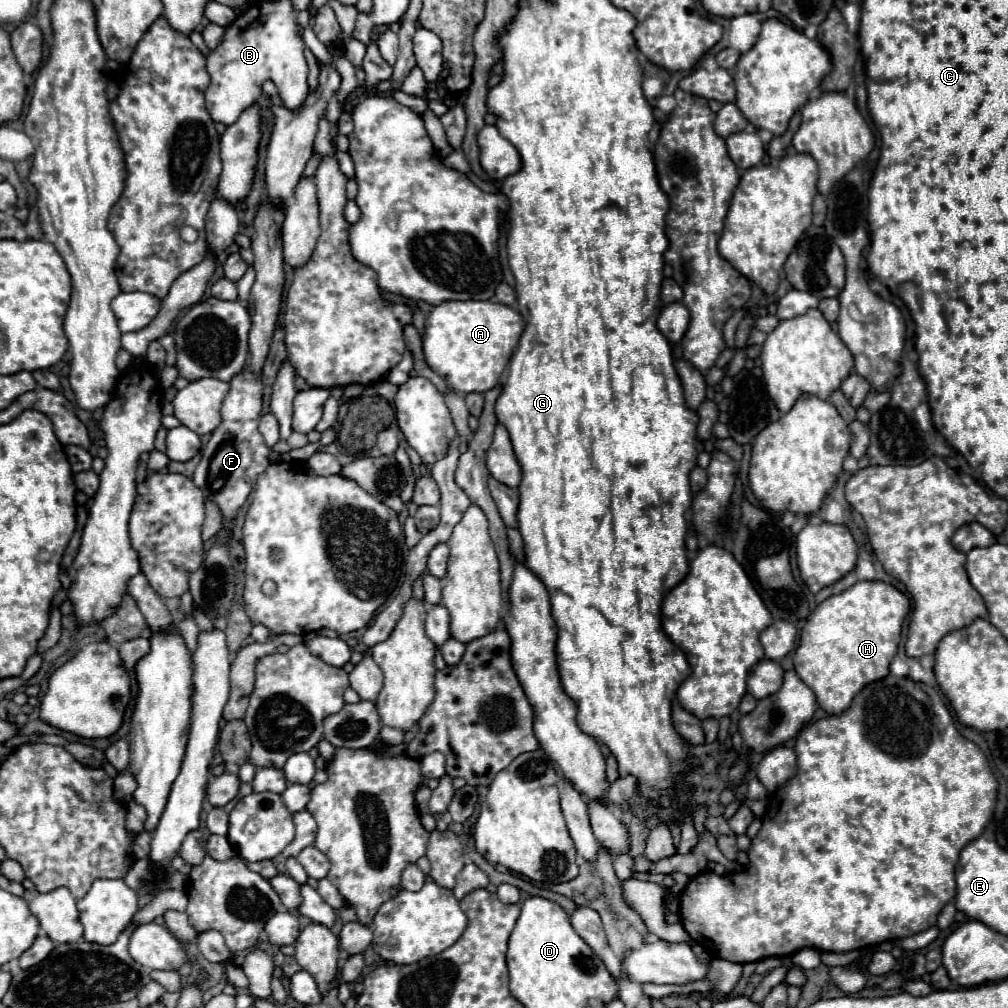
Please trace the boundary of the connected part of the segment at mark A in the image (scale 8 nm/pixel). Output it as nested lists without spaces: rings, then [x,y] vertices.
[[[443,301],[435,305],[425,321],[423,353],[427,365],[445,379],[445,383],[461,393],[485,393],[499,385],[501,373],[509,363],[509,357],[523,333],[523,317],[515,309],[495,301]]]

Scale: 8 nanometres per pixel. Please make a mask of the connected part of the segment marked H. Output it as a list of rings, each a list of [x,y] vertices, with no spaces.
[[[857,581],[847,591],[825,599],[813,611],[813,615],[801,629],[799,649],[793,655],[793,665],[801,681],[811,687],[817,703],[829,715],[843,713],[851,705],[851,699],[859,693],[859,687],[865,687],[867,683],[871,683],[871,679],[883,679],[883,675],[889,673],[889,663],[897,653],[897,643],[901,639],[901,627],[907,613],[909,597],[885,581]]]

